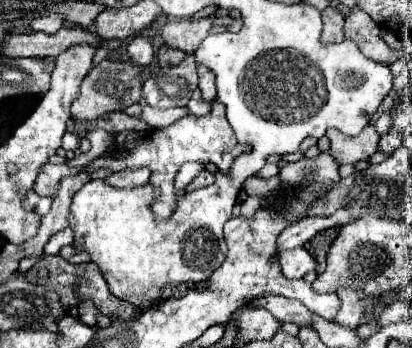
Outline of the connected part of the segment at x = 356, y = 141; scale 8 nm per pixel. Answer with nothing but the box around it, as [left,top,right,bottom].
[326,124,378,164]

